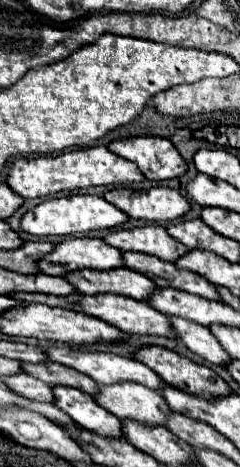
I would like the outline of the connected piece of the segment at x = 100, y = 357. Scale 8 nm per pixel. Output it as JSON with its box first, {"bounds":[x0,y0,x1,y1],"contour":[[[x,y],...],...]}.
{"bounds":[45,347,163,389],"contour":[[[49,347],[45,349],[45,353],[51,361],[79,369],[81,373],[89,375],[95,383],[109,385],[117,381],[137,381],[141,385],[147,385],[149,389],[159,389],[163,385],[155,371],[131,357],[99,351],[79,351],[71,347]]]}

